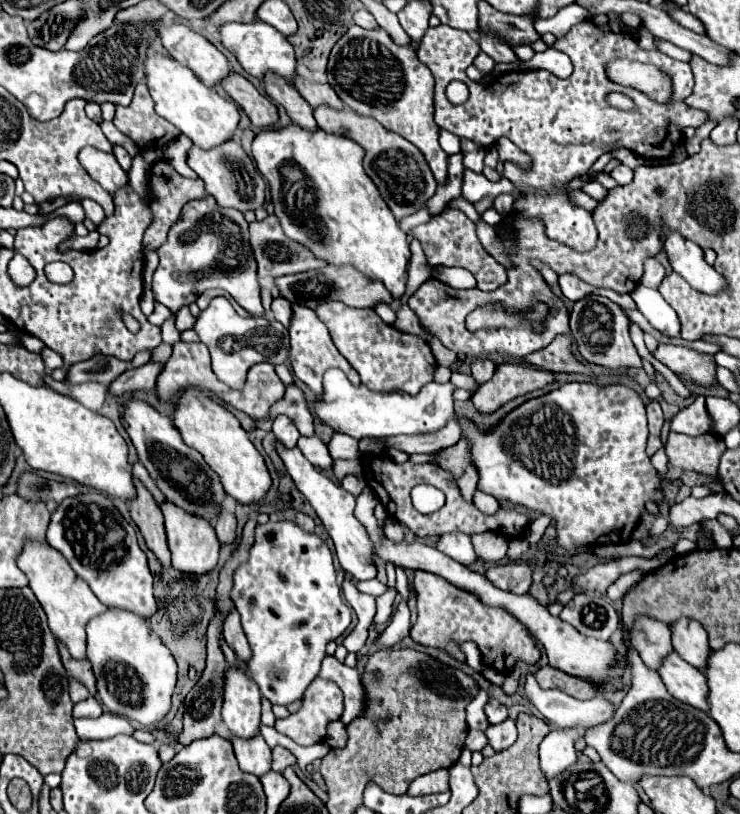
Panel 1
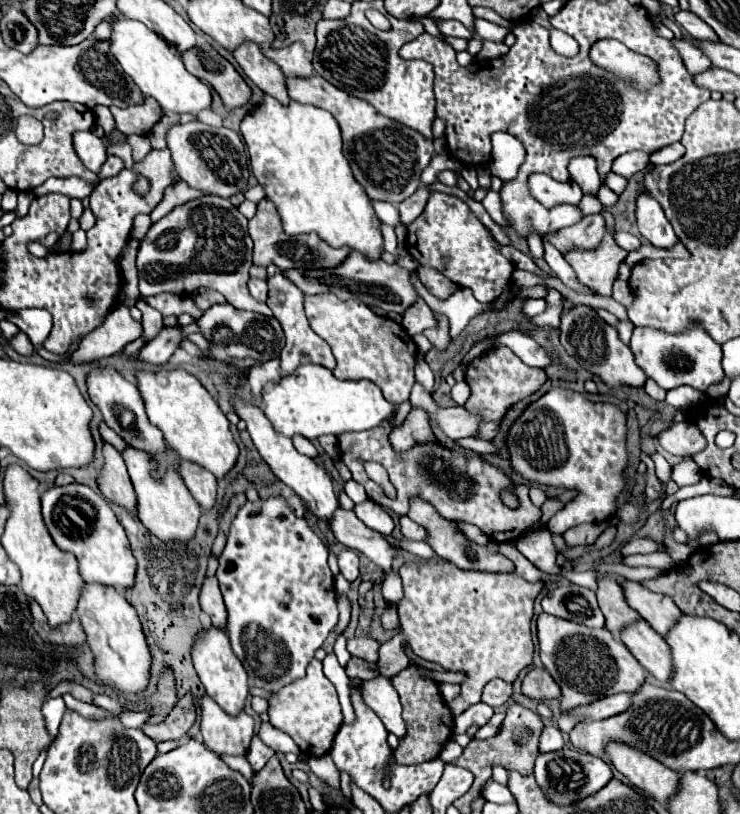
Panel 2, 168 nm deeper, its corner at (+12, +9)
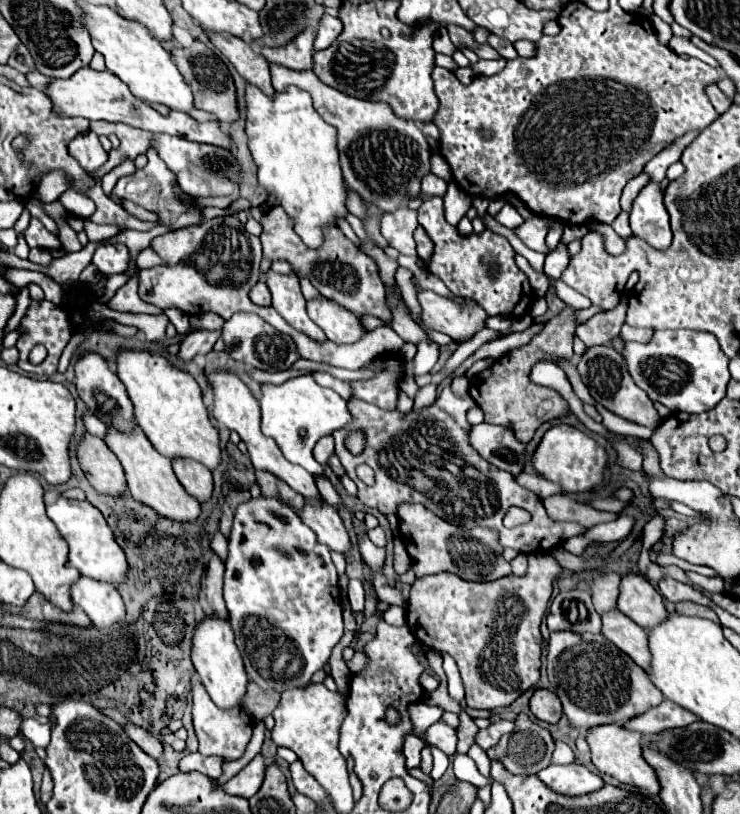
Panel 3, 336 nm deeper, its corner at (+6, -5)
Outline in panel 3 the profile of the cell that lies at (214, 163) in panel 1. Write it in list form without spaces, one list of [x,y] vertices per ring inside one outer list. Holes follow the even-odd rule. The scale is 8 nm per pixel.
[[[155,134],[153,148],[157,148],[161,160],[167,164],[167,168],[177,176],[179,186],[183,192],[189,196],[231,196],[237,190],[237,184],[243,180],[243,168],[237,160],[237,156],[221,146],[213,144],[199,144],[185,140],[181,136],[171,136],[171,134]]]

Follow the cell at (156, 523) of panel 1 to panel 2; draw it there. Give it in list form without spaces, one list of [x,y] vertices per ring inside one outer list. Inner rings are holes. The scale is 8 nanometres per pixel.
[[[103,442],[103,456],[105,456],[105,464],[103,464],[101,472],[97,474],[97,484],[99,484],[101,494],[107,500],[121,504],[127,510],[135,510],[137,496],[135,496],[135,490],[129,480],[121,454],[111,444]]]

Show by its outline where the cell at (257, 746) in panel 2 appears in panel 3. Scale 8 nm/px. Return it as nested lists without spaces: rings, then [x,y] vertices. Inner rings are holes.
[[[257,754],[239,774],[235,774],[231,780],[223,784],[223,790],[229,794],[239,794],[243,798],[251,798],[259,788],[265,778],[265,758]]]

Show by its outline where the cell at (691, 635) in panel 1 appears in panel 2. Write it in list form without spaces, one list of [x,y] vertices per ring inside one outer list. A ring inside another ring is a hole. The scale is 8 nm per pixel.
[[[623,580],[621,588],[627,604],[635,612],[639,612],[639,616],[645,618],[645,622],[649,622],[649,626],[657,634],[665,636],[665,632],[677,622],[681,610],[675,606],[675,602],[669,596],[655,594],[647,590],[641,582],[633,582],[633,580]]]

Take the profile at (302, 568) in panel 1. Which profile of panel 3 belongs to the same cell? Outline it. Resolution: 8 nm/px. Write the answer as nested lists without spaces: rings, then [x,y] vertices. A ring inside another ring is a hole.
[[[261,496],[237,508],[229,538],[229,556],[225,560],[223,596],[247,676],[261,690],[275,690],[281,694],[285,690],[307,686],[311,676],[327,664],[333,646],[345,632],[341,618],[341,590],[335,564],[331,562],[331,550],[317,540],[313,530],[309,530],[289,506],[275,498],[269,500]]]

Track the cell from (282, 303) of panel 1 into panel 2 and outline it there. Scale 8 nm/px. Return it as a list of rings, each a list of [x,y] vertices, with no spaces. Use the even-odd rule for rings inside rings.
[[[251,278],[249,280],[249,292],[255,300],[265,302],[267,300],[267,280],[259,280],[259,278]]]

